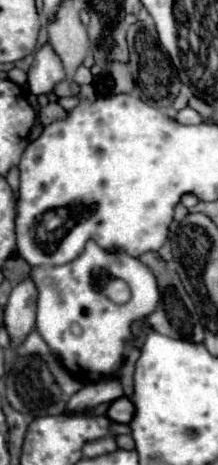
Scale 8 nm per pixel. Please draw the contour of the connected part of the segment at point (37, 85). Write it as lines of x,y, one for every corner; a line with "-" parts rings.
47,42
35,52
35,62
29,68
29,90
39,96
53,90
53,86
67,78
61,58
55,54
53,46

